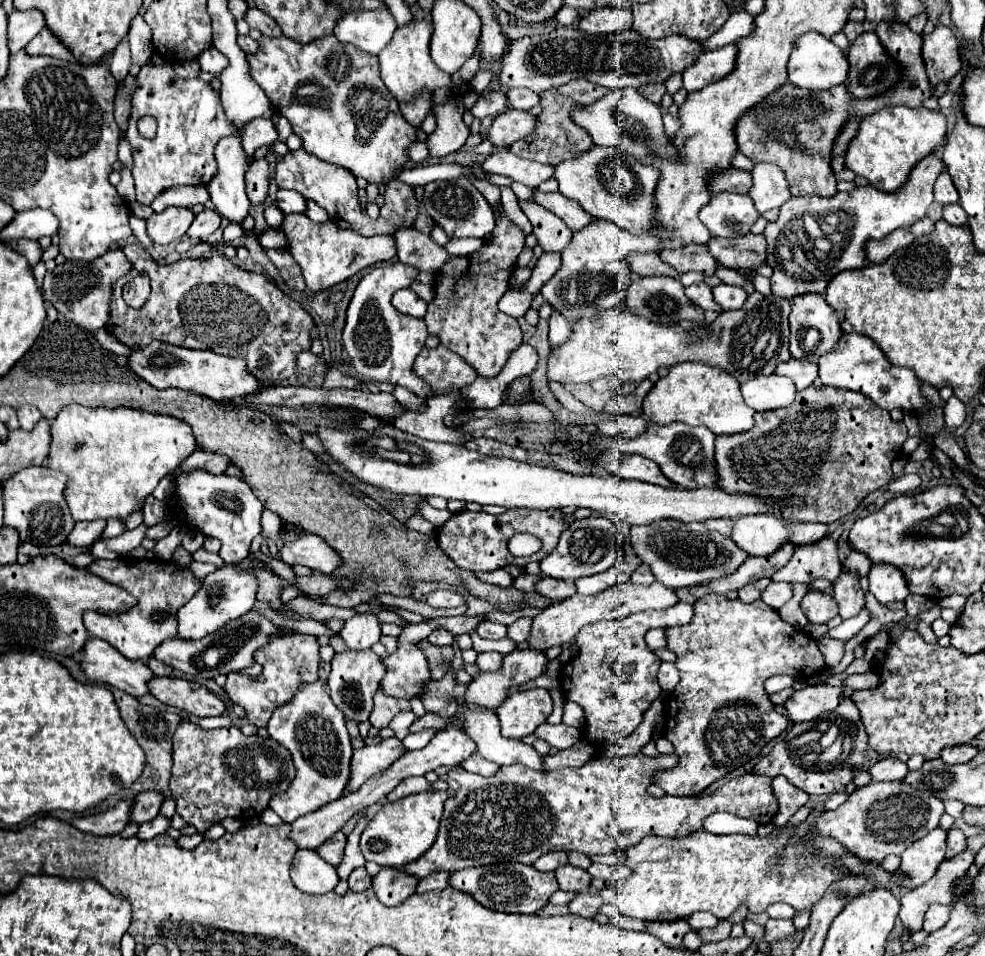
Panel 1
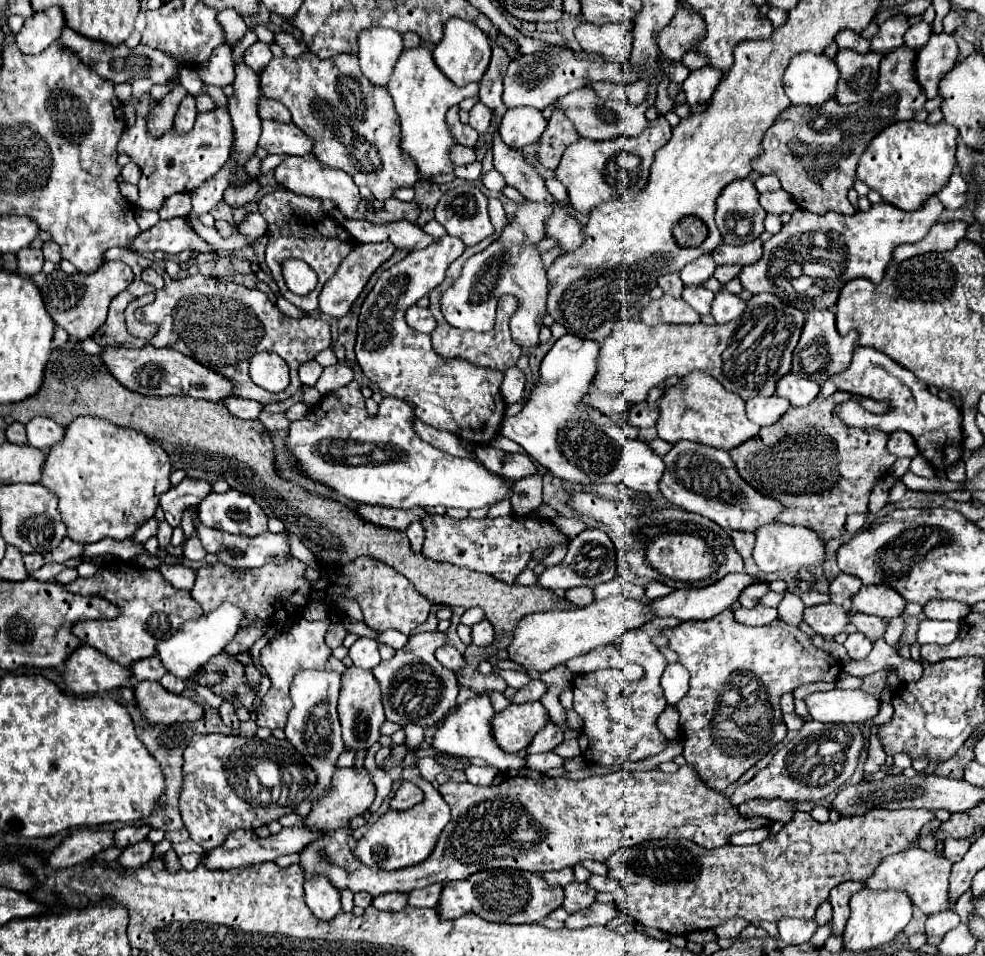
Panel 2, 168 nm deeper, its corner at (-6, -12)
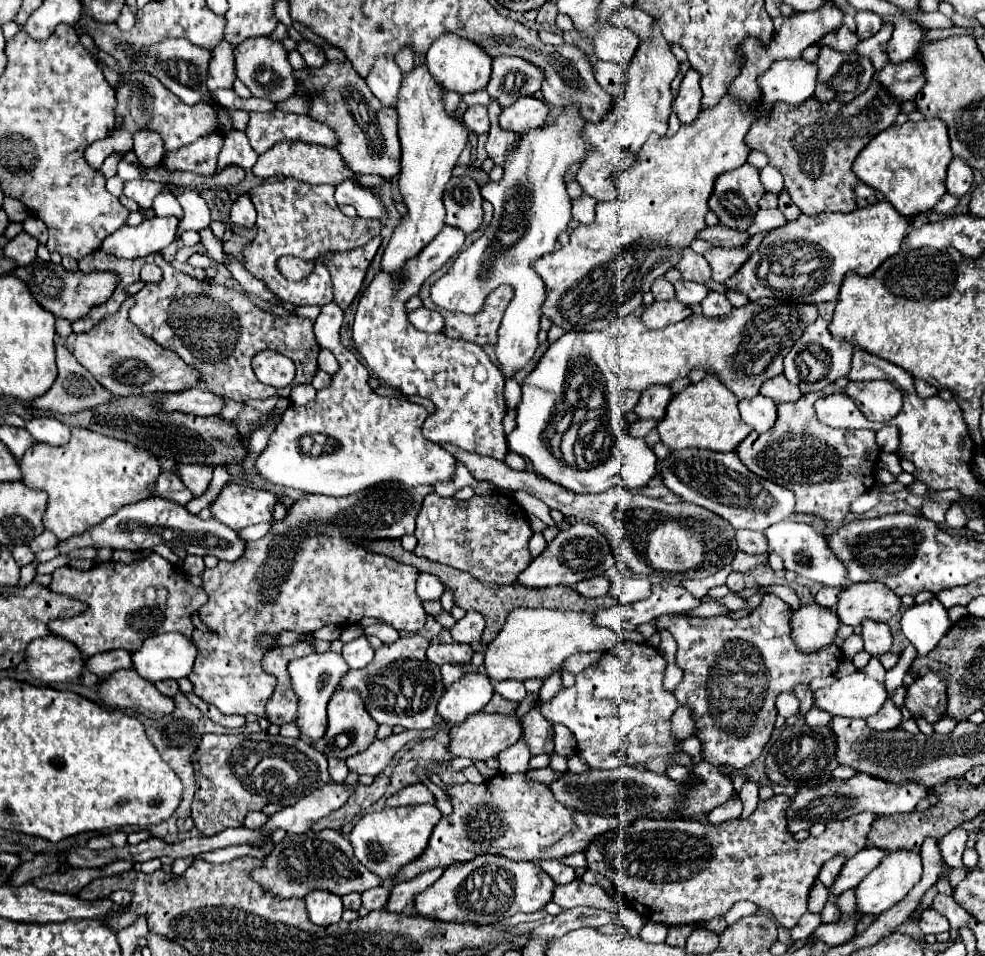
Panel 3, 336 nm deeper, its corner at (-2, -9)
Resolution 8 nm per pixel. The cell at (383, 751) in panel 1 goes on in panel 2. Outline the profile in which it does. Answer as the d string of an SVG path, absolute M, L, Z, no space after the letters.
M353 767L339 769L335 773L335 779L331 779L331 791L327 791L327 795L323 795L323 799L319 799L315 807L311 807L311 815L303 819L303 825L313 831L333 831L339 827L347 827L355 815L361 815L369 809L373 799L375 799L375 785L369 779L367 771L357 773Z

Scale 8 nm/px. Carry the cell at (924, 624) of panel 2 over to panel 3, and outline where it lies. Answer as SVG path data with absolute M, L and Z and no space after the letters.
M939 600L915 604L907 608L901 618L903 634L917 648L919 656L929 654L937 646L937 642L949 632L951 624L953 622L949 620L947 608L943 608Z

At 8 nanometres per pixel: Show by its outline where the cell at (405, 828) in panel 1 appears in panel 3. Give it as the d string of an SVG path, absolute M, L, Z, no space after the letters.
M419 804L419 806L401 806L401 808L383 808L373 814L365 814L355 826L349 842L353 844L355 858L375 872L379 878L389 880L395 872L423 854L427 848L427 840L441 818L441 810L435 804Z

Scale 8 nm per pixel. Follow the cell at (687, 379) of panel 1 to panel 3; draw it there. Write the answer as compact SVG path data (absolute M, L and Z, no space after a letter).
M707 374L701 382L689 384L685 390L673 396L673 400L667 406L665 418L657 424L661 442L669 450L707 448L715 452L731 452L753 430L741 420L737 402L739 400L735 398L735 394L719 378Z

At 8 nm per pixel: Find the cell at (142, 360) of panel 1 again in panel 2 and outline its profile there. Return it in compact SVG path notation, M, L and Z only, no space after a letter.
M149 343L141 349L103 347L99 357L103 359L103 365L111 371L111 375L119 383L123 383L123 387L139 395L189 395L205 401L221 401L227 395L233 395L233 385L225 377L175 349L157 349Z

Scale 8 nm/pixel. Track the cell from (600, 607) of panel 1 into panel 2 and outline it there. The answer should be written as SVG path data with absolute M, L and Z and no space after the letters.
M609 597L603 601L593 601L583 609L555 609L543 613L525 615L517 627L511 645L507 647L509 659L523 667L525 673L545 673L557 665L565 665L569 659L585 655L599 645L615 641L629 629L637 629L643 623L651 621L651 613L645 603L627 599L627 597Z

